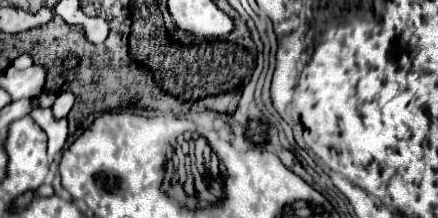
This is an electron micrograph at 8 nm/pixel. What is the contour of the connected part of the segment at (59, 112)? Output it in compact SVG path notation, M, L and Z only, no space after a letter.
M62 92L62 94L56 98L54 106L52 106L52 110L54 110L54 116L56 116L56 118L62 118L62 116L66 116L66 114L70 112L70 108L74 106L74 100L76 100L76 96L74 96L72 92Z

